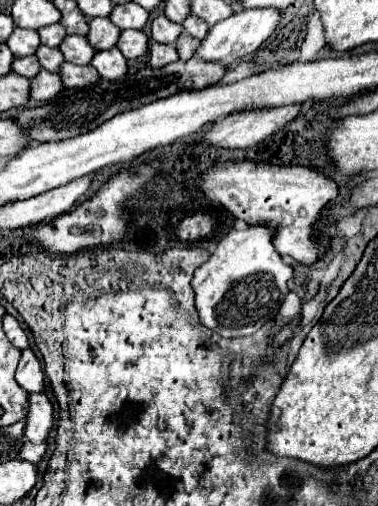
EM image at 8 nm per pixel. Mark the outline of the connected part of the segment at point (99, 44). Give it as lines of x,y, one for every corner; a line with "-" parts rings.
95,17
89,19
89,33
87,33
87,41
91,43
93,49
111,49
115,47
117,39
119,39
119,27
115,27
109,19
103,17

